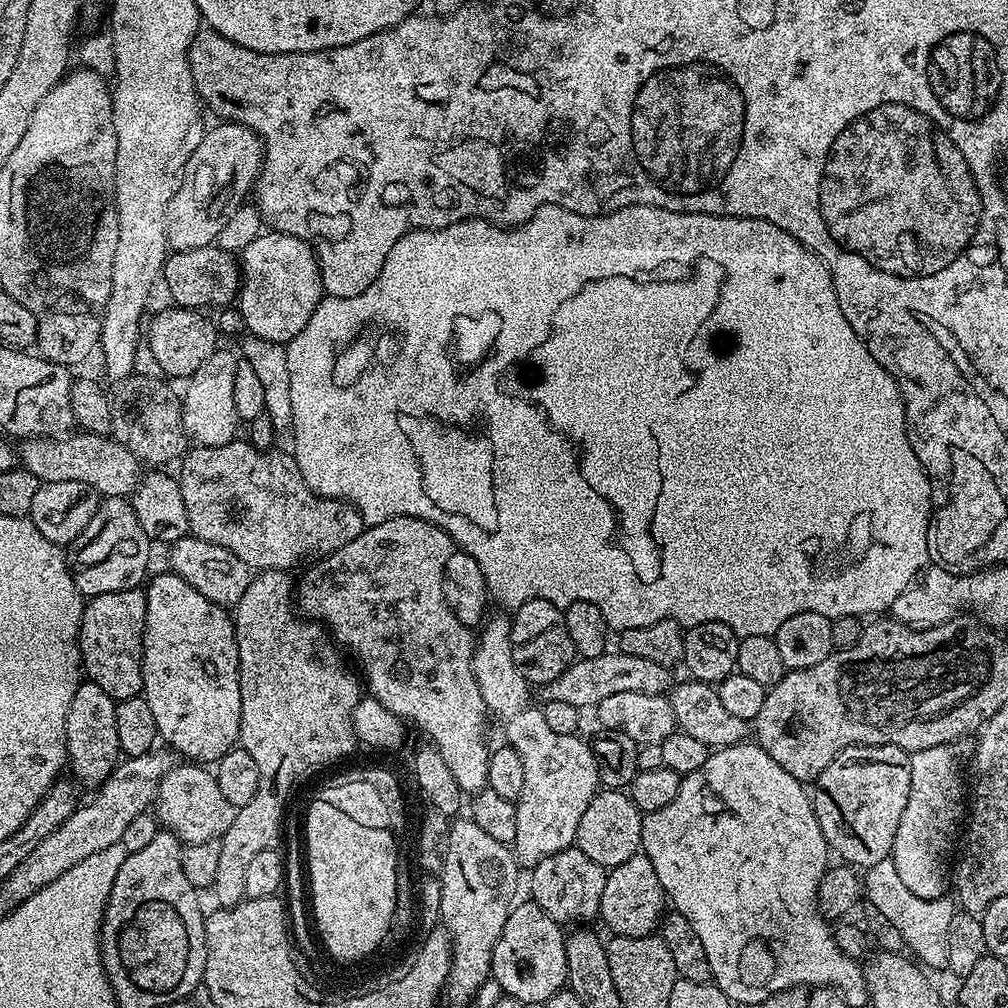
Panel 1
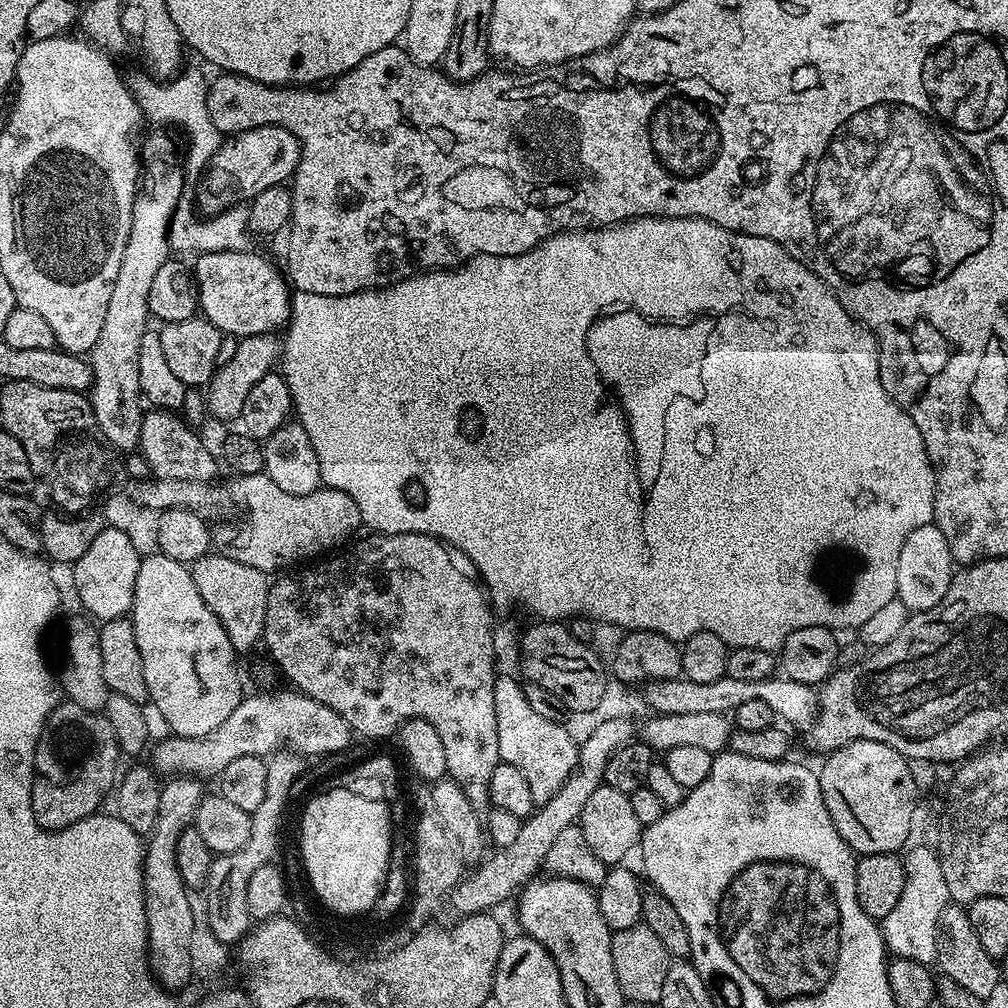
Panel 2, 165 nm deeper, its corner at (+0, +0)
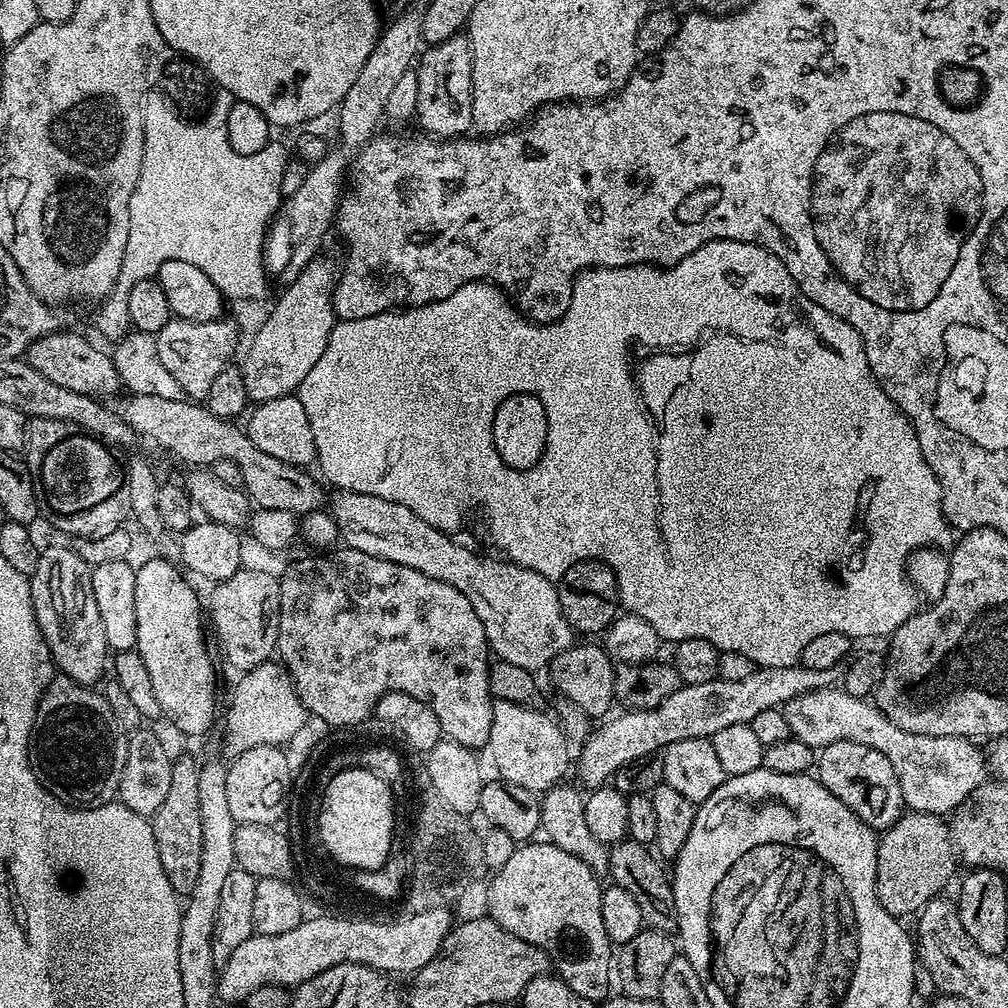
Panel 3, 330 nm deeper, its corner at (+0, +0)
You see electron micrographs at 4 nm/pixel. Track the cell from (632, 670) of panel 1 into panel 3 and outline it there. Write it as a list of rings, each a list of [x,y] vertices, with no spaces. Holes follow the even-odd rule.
[[[835,686],[816,689],[794,698],[782,708],[786,722],[790,722],[792,736],[801,740],[813,750],[830,746],[834,742],[858,742],[862,746],[870,746],[886,758],[890,758],[890,766],[894,766],[894,774],[898,774],[898,786],[902,786],[902,798],[905,809],[922,814],[934,814],[947,817],[956,811],[961,804],[978,790],[978,786],[986,783],[990,776],[990,765],[985,753],[980,753],[979,743],[973,742],[967,736],[931,736],[930,734],[910,734],[910,730],[902,730],[882,714],[875,703],[869,702],[863,696],[852,696],[843,687]]]

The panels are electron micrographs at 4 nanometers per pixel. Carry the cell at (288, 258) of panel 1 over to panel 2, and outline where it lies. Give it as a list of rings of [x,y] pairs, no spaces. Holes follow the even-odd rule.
[[[252,251],[202,252],[195,257],[194,283],[199,311],[221,334],[237,338],[276,334],[291,317],[294,296],[285,273]]]

